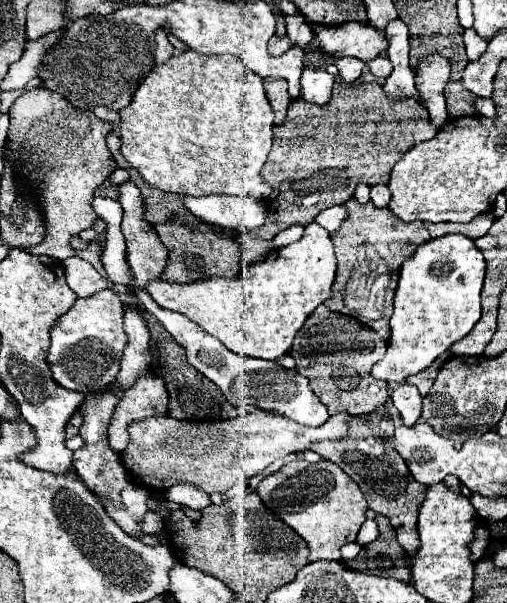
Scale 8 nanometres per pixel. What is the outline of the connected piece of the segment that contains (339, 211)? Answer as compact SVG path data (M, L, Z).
M334 206L334 208L326 208L322 214L318 214L318 224L322 224L328 232L336 232L340 226L342 226L342 222L348 218L348 214L346 214L348 210L346 210L346 206Z

